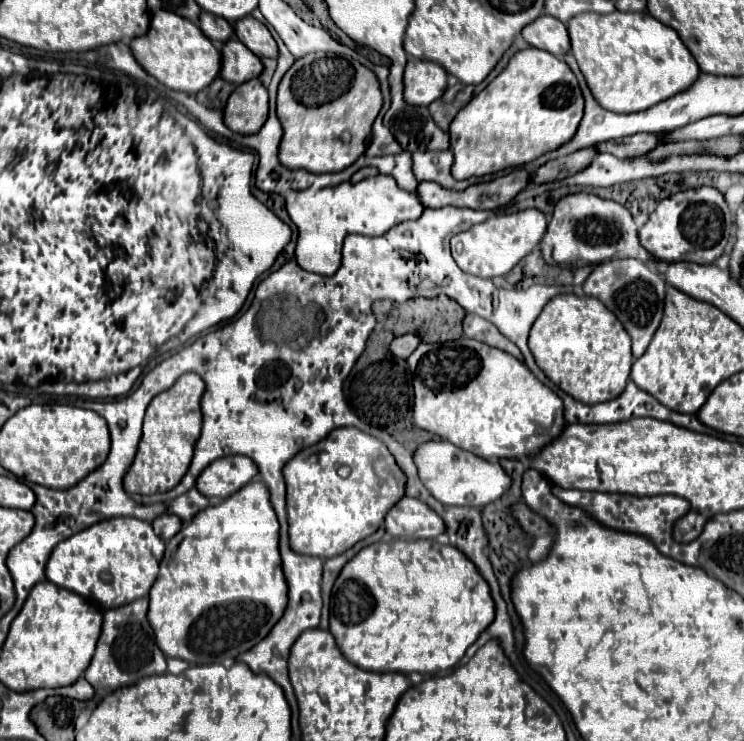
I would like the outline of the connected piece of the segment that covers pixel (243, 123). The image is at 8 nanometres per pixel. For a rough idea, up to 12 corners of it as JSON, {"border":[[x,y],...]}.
{"border":[[253,78],[229,96],[225,124],[255,134],[269,114],[265,86]]}

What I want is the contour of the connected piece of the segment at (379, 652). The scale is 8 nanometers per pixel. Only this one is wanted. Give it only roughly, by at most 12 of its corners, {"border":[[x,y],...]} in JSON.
{"border":[[437,540],[345,564],[331,628],[363,670],[437,674],[495,618]]}

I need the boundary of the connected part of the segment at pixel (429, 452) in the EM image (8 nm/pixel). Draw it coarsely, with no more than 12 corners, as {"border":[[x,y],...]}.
{"border":[[421,444],[419,478],[441,502],[487,506],[511,488],[499,462]]}

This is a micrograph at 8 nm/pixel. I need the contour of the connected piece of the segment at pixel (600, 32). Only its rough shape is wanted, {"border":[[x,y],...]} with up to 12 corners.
{"border":[[649,12],[567,28],[605,110],[647,110],[701,74]]}

